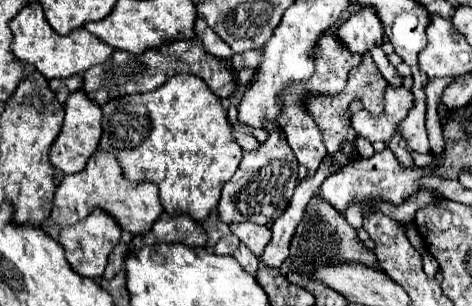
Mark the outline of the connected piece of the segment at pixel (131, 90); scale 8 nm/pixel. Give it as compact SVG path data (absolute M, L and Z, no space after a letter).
M198 16L194 30L196 30L196 38L192 38L192 40L174 40L174 42L162 44L158 48L150 48L148 52L142 52L142 54L116 50L110 60L84 72L84 92L102 106L116 96L150 92L150 90L162 86L174 74L186 72L186 74L200 76L218 98L230 98L238 88L234 82L232 68L228 68L226 60L220 60L220 58L230 58L234 52L228 48L228 44L224 44L224 40L220 40L220 36L216 36L216 32L212 32L212 28L208 28L208 24L204 24L202 16Z

